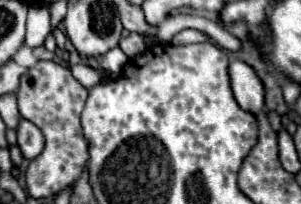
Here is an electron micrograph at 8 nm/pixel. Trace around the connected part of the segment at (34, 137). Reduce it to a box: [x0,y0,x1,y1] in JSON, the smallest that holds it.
[16,119,44,159]

